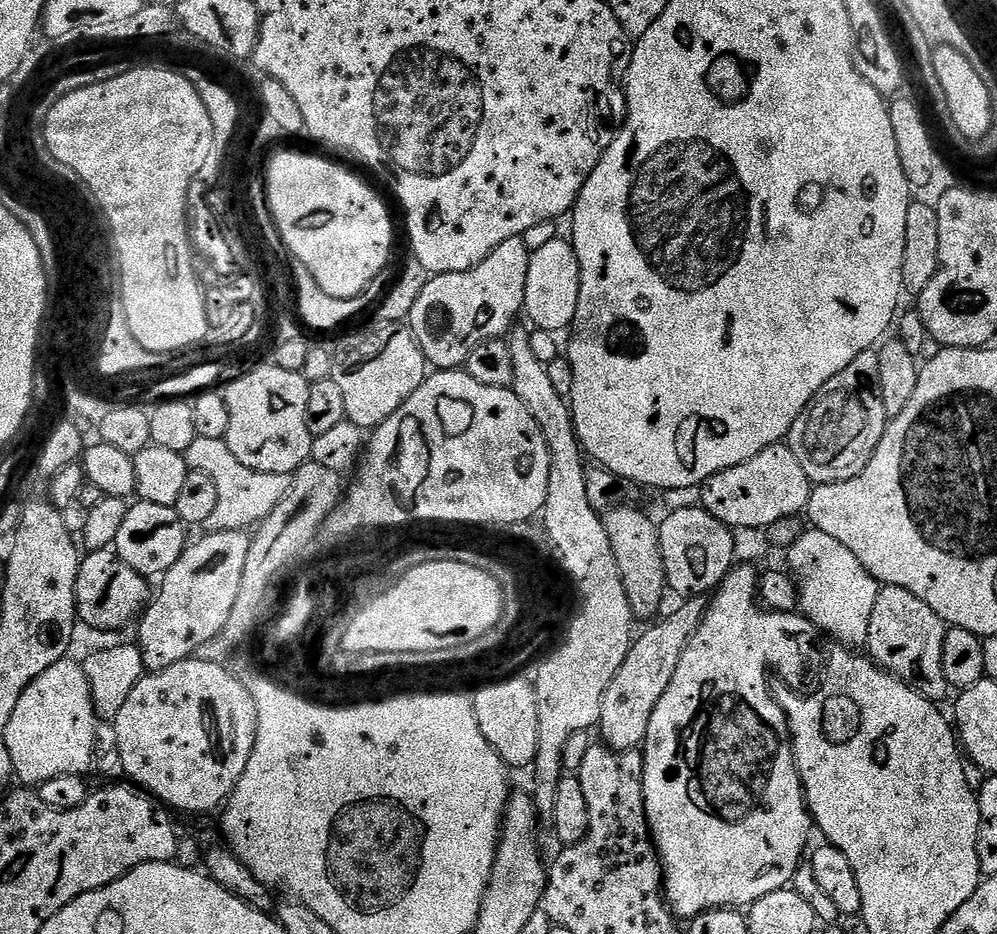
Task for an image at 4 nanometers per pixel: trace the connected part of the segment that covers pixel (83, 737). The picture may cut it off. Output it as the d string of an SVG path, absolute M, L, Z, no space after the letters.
M65 658L50 666L18 698L18 706L15 707L10 724L2 737L13 760L15 779L25 780L28 783L25 785L28 786L39 786L50 778L58 778L58 774L84 776L92 764L92 755L96 752L96 726L98 719L95 704L92 701L91 686L84 673L83 663L75 664L71 658Z

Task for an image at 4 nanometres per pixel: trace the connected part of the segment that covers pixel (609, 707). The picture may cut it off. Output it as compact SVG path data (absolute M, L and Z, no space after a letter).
M704 596L687 597L661 624L653 623L648 626L653 628L633 639L626 662L618 666L618 674L614 674L602 698L598 736L600 732L599 739L607 747L615 752L630 752L643 745L650 714L654 714L654 706L658 706L662 694L666 694L666 686L670 686L670 678L674 678L674 670L678 670L678 658L682 658L682 650L686 650L690 638L698 630L708 605Z

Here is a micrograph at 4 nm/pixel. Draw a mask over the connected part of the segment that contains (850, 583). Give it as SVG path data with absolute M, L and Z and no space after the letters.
M812 528L804 530L801 537L786 549L788 556L787 571L796 581L800 593L799 611L811 624L815 624L821 633L833 636L836 642L849 650L860 650L867 645L870 634L870 614L874 614L874 602L878 602L881 583L875 580L838 542L838 538L830 538L830 534L822 534L822 530Z

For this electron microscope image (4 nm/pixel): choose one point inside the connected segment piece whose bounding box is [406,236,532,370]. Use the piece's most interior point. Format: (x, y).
(456, 311)

